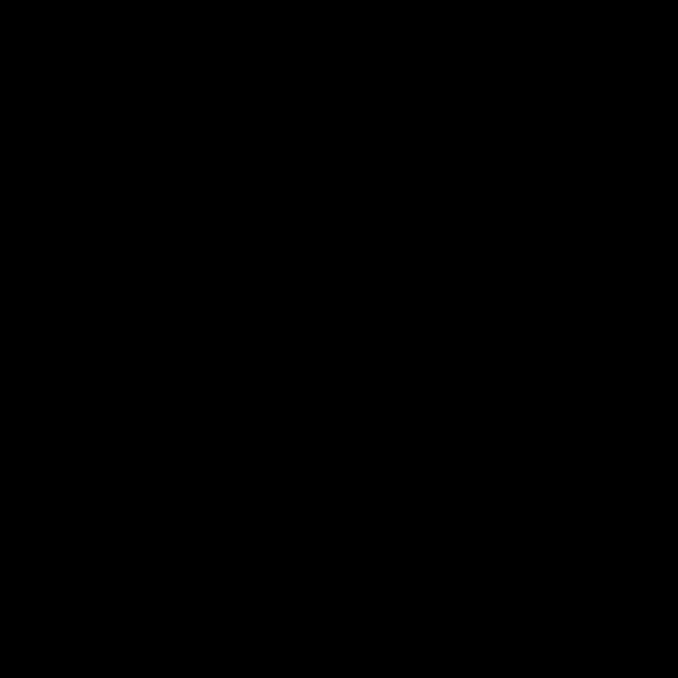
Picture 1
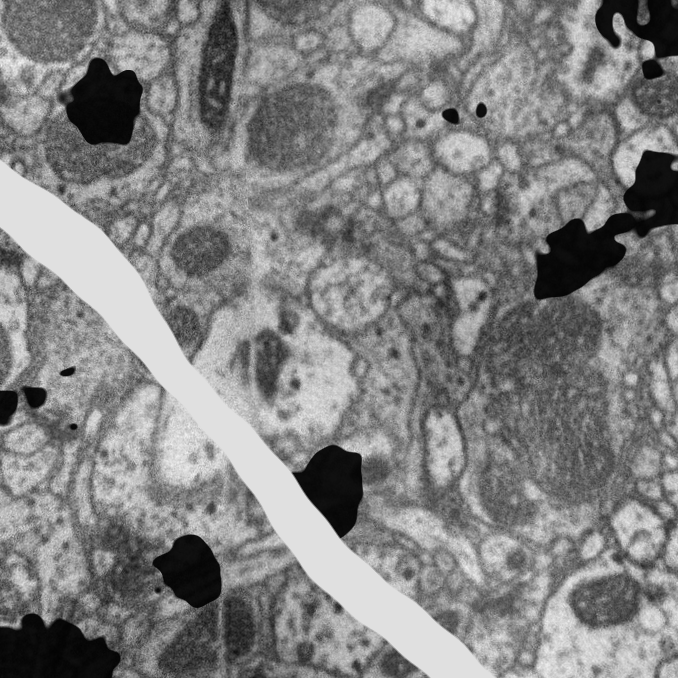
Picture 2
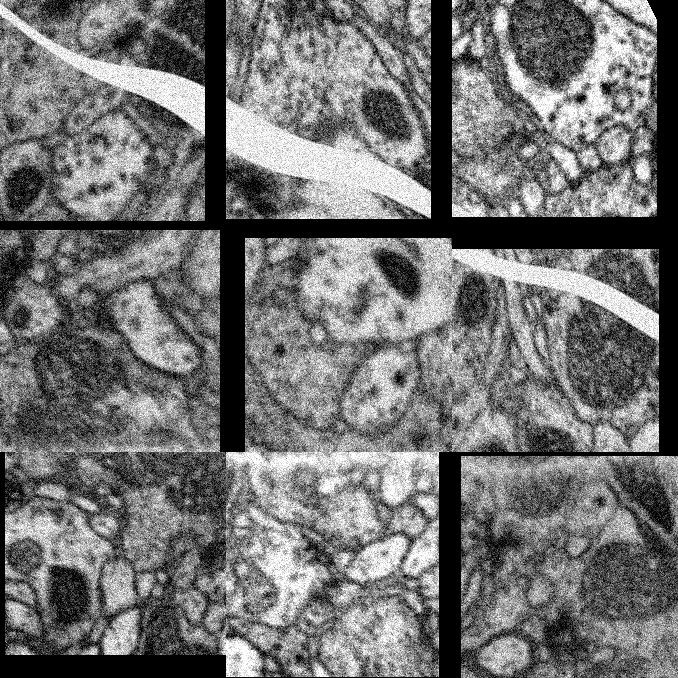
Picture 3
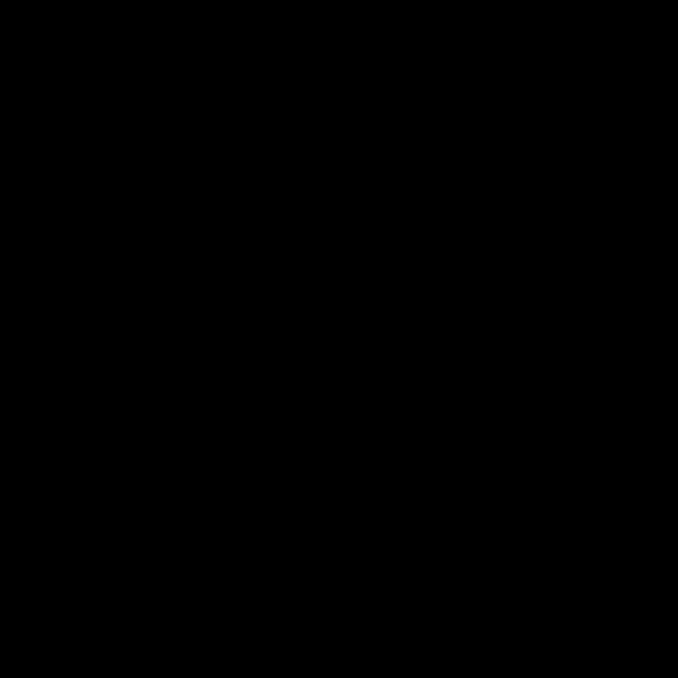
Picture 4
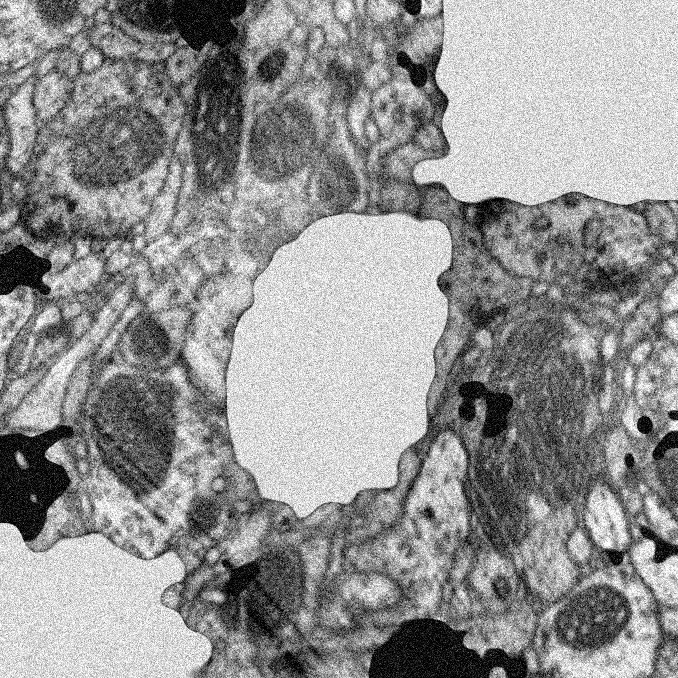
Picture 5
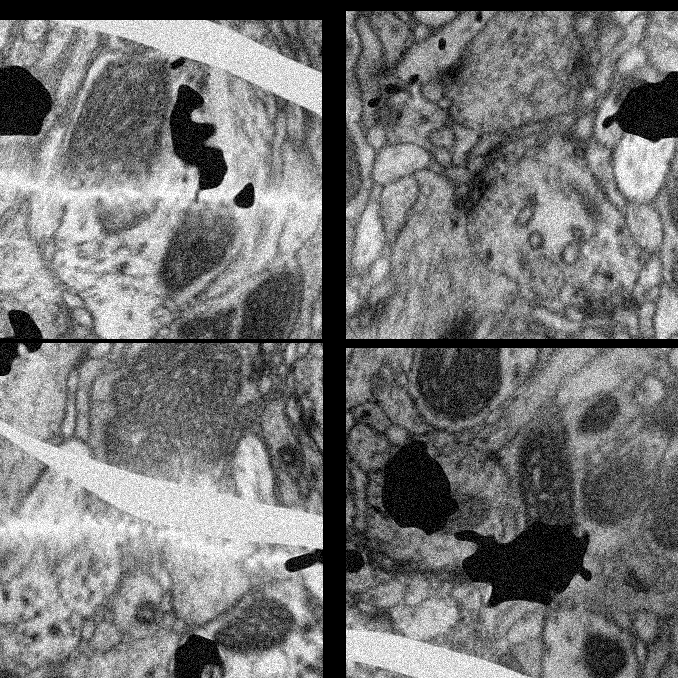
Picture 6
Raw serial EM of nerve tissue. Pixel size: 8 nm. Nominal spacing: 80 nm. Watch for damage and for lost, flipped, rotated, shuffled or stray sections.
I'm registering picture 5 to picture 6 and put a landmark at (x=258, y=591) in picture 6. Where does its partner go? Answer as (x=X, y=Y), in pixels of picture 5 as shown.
(x=597, y=579)

